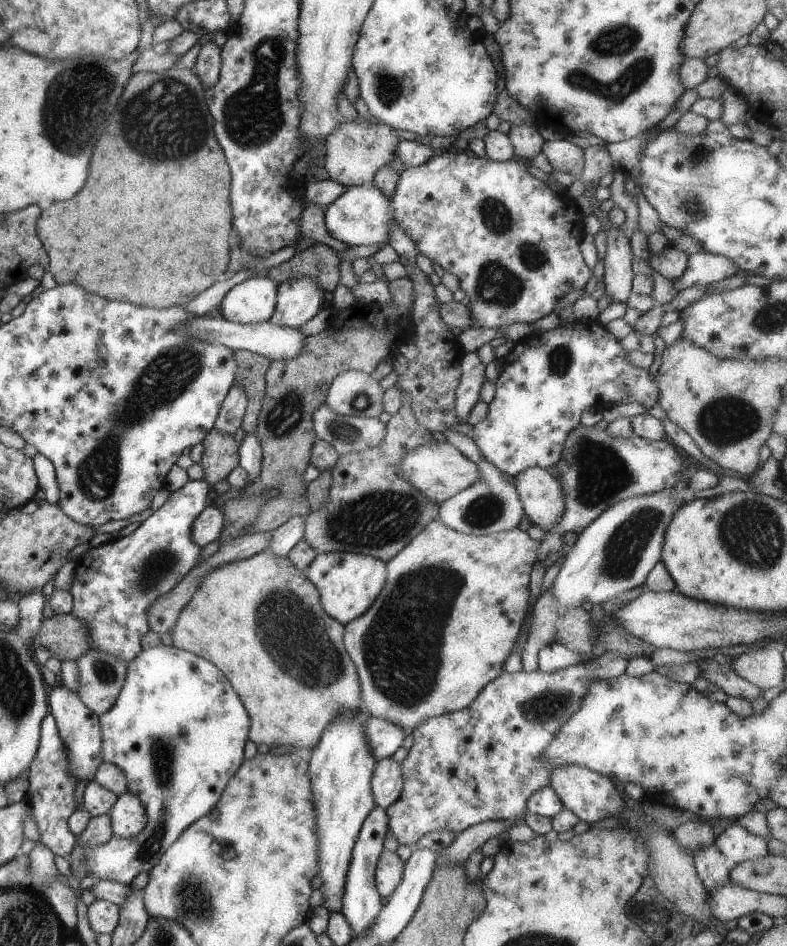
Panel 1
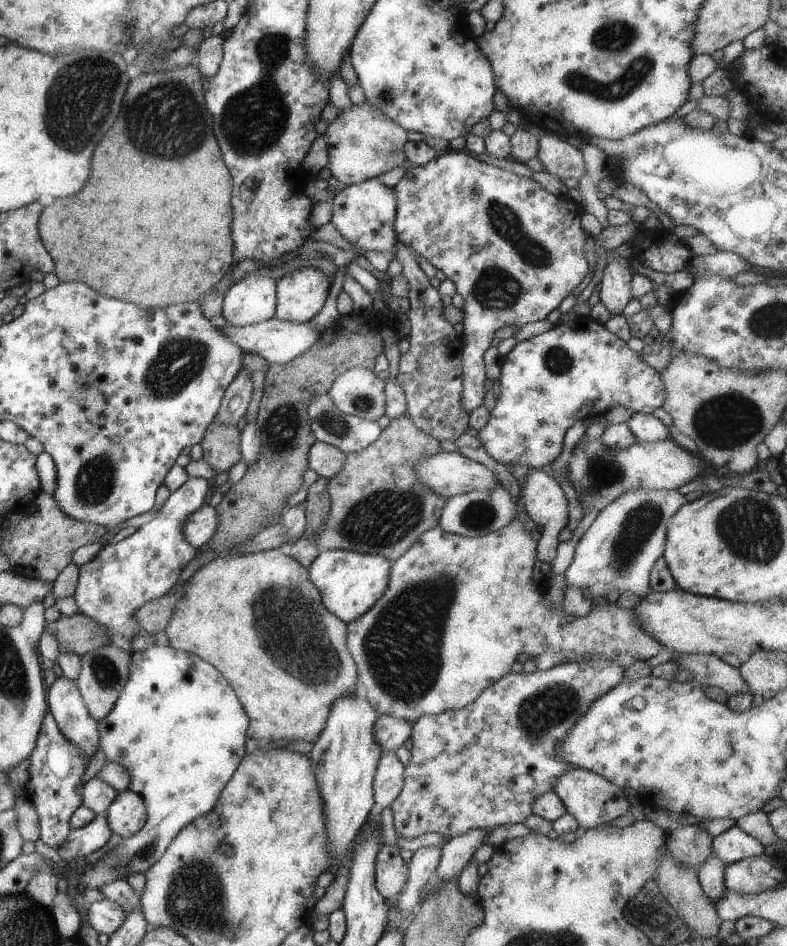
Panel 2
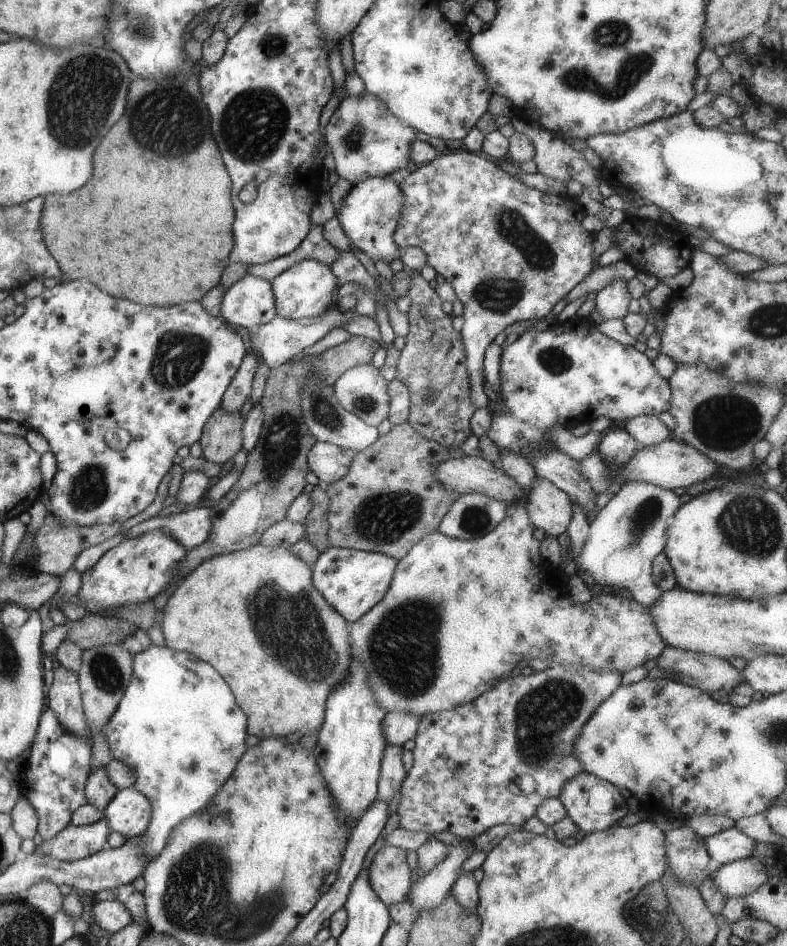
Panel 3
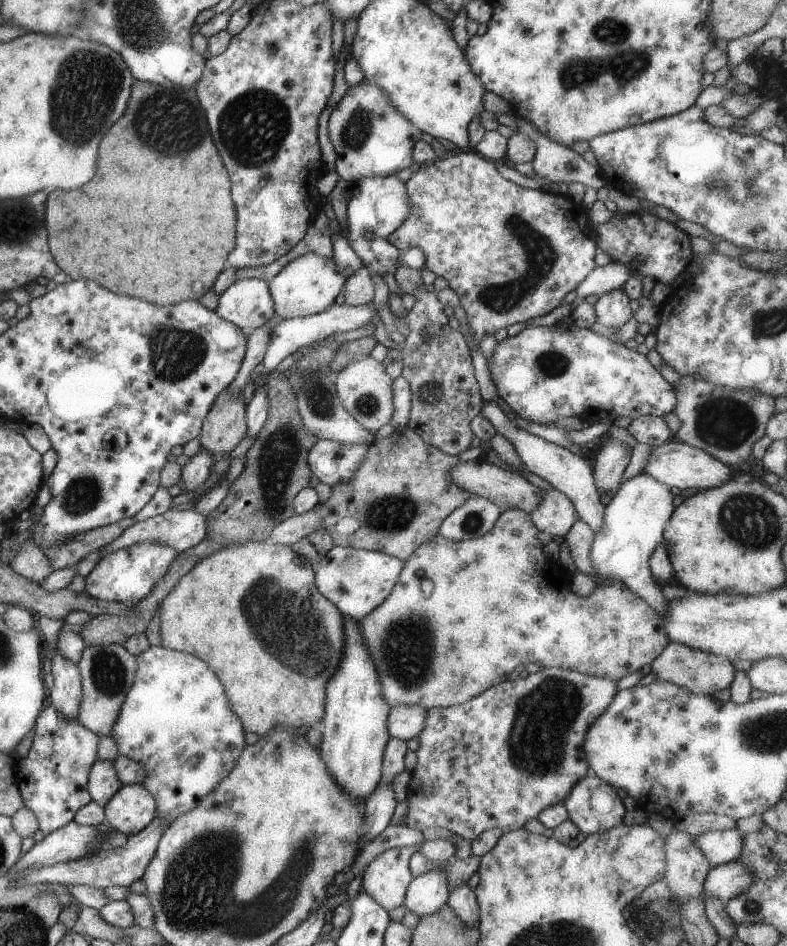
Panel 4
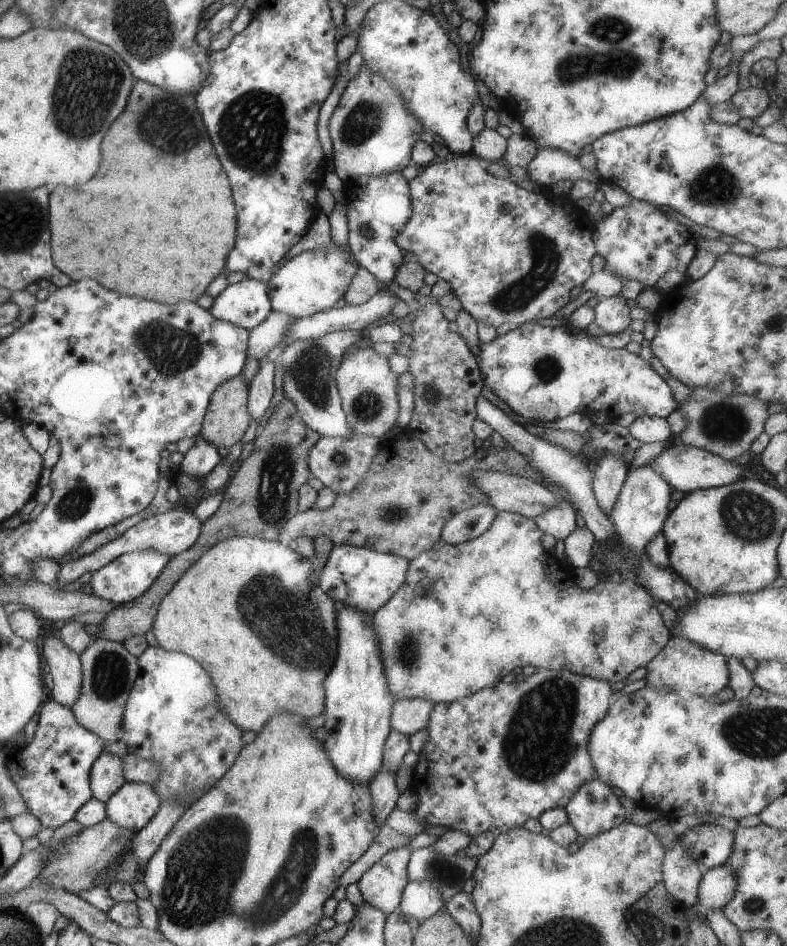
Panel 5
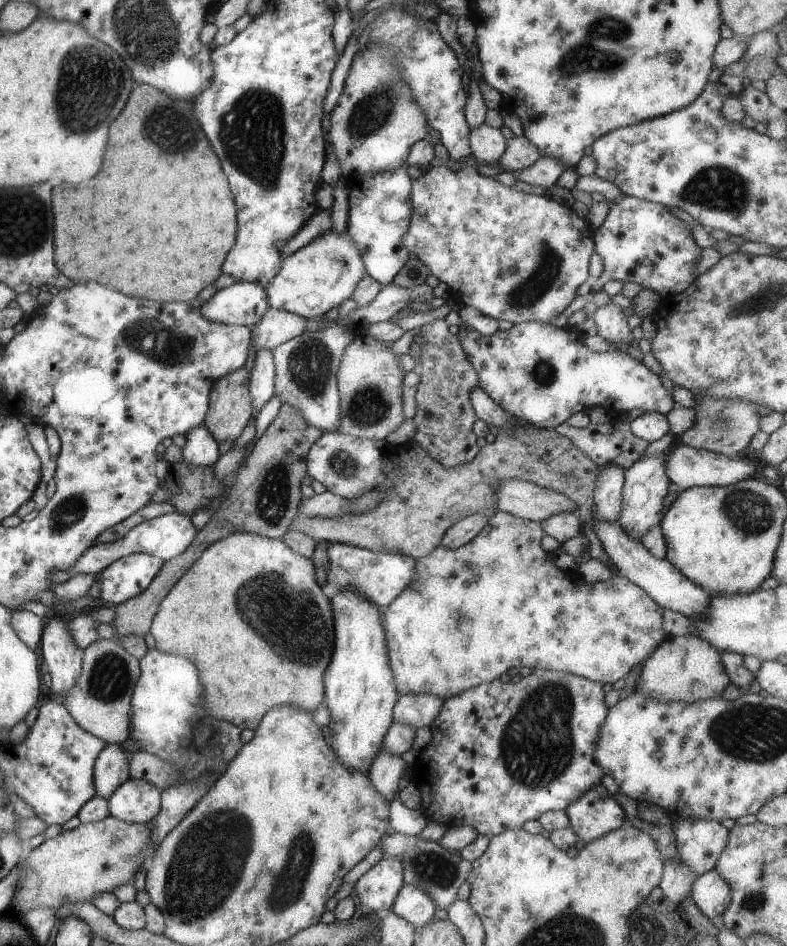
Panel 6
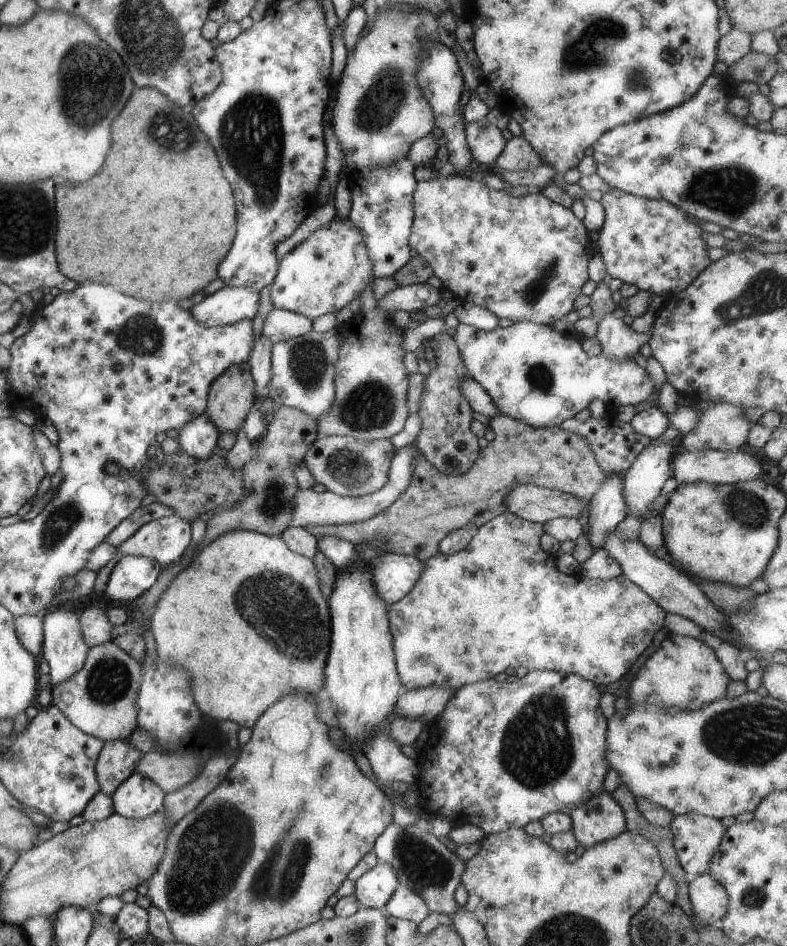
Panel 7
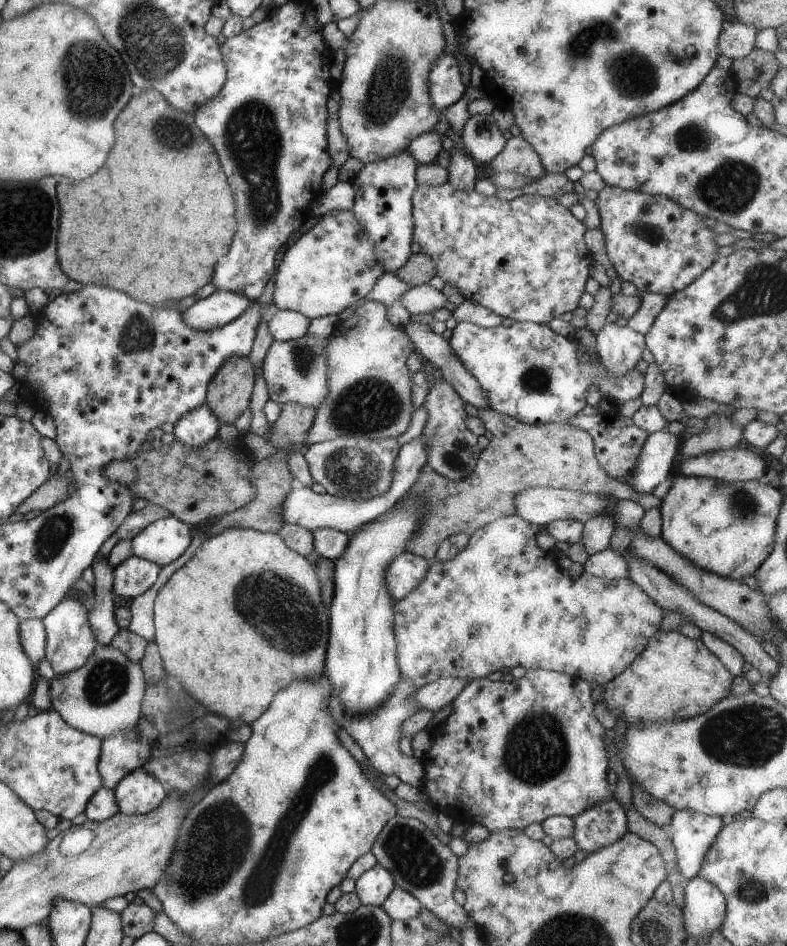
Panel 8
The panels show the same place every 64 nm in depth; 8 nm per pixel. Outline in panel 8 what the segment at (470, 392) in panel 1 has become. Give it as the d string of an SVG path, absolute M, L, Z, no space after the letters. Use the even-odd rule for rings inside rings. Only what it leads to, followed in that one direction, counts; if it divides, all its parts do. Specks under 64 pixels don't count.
M445 181L441 186L425 186L416 185L411 196L412 204L412 238L419 244L419 250L425 256L431 258L431 262L435 264L437 276L449 286L455 286L461 296L465 300L480 304L485 308L489 308L502 318L511 318L514 321L527 321L547 325L549 320L553 318L562 318L564 315L569 315L577 306L577 299L583 294L583 286L587 278L589 278L590 254L585 246L583 234L585 226L579 222L577 218L571 214L568 208L563 207L553 197L542 197L535 195L519 195L509 201L499 200L495 196L483 196L477 194L475 190L457 190L453 188L453 184Z

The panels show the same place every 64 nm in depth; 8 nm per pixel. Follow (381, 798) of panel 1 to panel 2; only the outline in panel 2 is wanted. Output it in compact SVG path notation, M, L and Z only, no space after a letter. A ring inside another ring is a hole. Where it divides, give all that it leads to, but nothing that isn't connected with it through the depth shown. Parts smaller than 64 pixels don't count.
M395 749L380 754L379 760L377 761L377 768L375 769L375 776L373 777L373 810L380 812L397 798L403 784L403 769L404 765L395 756Z

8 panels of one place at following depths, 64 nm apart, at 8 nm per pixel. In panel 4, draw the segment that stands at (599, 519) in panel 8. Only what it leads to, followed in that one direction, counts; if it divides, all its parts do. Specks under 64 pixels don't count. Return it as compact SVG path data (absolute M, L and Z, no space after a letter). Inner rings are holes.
M604 440L603 445L595 454L595 464L593 464L592 475L597 494L612 496L619 490L621 477L629 457L631 449L627 444L619 440Z

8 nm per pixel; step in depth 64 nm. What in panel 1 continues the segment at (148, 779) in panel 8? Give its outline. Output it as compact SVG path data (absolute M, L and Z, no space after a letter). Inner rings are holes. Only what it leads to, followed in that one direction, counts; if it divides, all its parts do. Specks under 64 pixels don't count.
M129 792L117 796L113 806L109 808L108 815L113 835L119 838L136 834L146 823L143 805L137 796Z

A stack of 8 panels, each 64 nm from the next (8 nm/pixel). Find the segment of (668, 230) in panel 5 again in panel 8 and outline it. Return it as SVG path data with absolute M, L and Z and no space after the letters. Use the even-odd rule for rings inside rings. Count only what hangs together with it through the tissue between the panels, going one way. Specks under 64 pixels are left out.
M605 185L599 192L597 192L597 197L594 200L595 208L599 214L599 230L603 234L603 240L605 240L605 256L609 260L612 269L614 270L615 276L621 278L623 281L631 282L635 285L638 292L655 292L655 294L663 294L663 296L671 296L675 294L681 288L685 288L690 282L693 282L694 278L697 278L701 274L702 270L709 268L717 257L716 247L714 243L715 233L711 230L712 223L705 216L699 216L687 208L679 206L677 202L665 198L665 196L651 196L651 194L643 194L643 192L633 191L633 190L621 190L617 186L607 186Z

